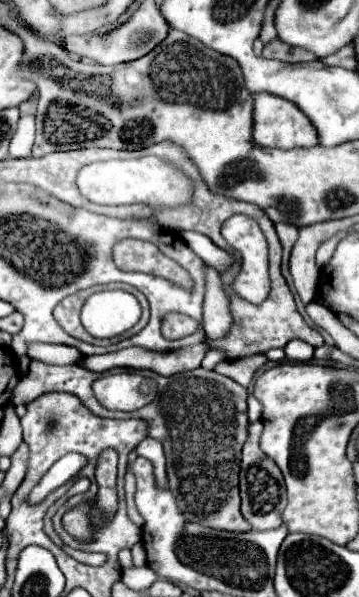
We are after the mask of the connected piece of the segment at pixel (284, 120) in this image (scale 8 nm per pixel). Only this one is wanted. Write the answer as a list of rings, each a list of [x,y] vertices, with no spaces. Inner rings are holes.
[[[257,93],[255,97],[255,129],[253,129],[253,139],[261,147],[277,147],[277,149],[299,149],[299,147],[309,147],[309,145],[319,145],[317,141],[317,129],[313,129],[313,123],[297,105],[291,101],[269,95],[269,93]]]

